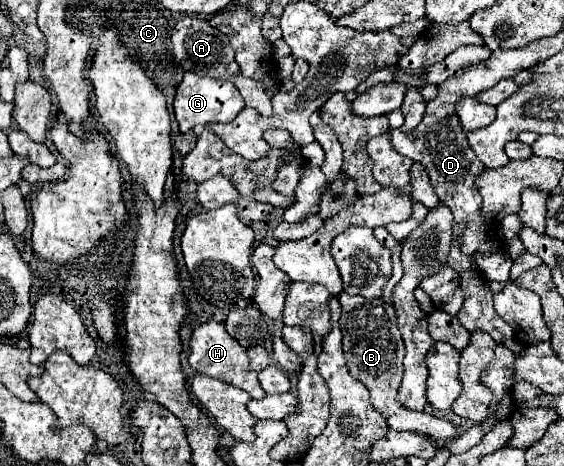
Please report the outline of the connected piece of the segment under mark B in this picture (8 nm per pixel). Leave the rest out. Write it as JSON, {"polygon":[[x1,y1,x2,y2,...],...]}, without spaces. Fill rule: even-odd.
{"polygon":[[342,292,338,296,342,304,342,318,340,318,340,330,344,334,342,348,344,356,348,360,350,374,364,382,372,396,372,406,378,408,378,412,386,418,388,426,396,432,418,432,434,442,446,442,454,436,458,436,458,428,448,422,446,418,436,418,426,412,412,412,396,402,396,390,402,380,402,358,404,358,404,342,400,338,396,312,392,304,386,304,382,298,362,298,362,296,350,296]]}

